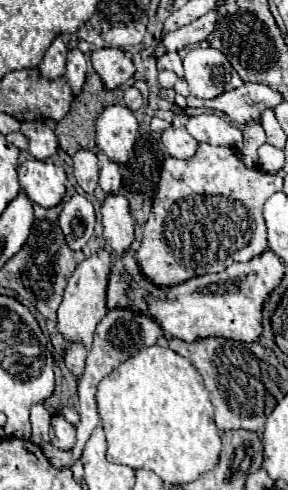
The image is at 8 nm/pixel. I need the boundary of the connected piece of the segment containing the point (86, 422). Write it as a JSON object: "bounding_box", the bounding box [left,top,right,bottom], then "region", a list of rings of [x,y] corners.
{"bounding_box":[42,309,162,469],"region":[[[112,309],[112,311],[108,311],[108,315],[98,323],[96,333],[94,333],[94,343],[92,343],[92,347],[88,349],[86,369],[84,369],[84,373],[82,373],[82,379],[78,381],[78,397],[80,397],[78,415],[80,415],[80,423],[78,423],[78,441],[76,441],[76,447],[74,447],[72,451],[62,451],[54,447],[51,443],[47,443],[42,447],[44,455],[56,469],[70,469],[70,467],[82,457],[84,445],[86,445],[88,437],[92,435],[94,427],[98,425],[96,385],[98,385],[106,375],[110,375],[116,367],[120,367],[126,359],[130,359],[130,357],[134,357],[136,353],[140,353],[142,349],[154,345],[160,335],[162,335],[162,329],[160,329],[160,325],[158,325],[152,317],[142,315],[142,313],[134,313],[134,311],[130,311],[130,309]]]}

